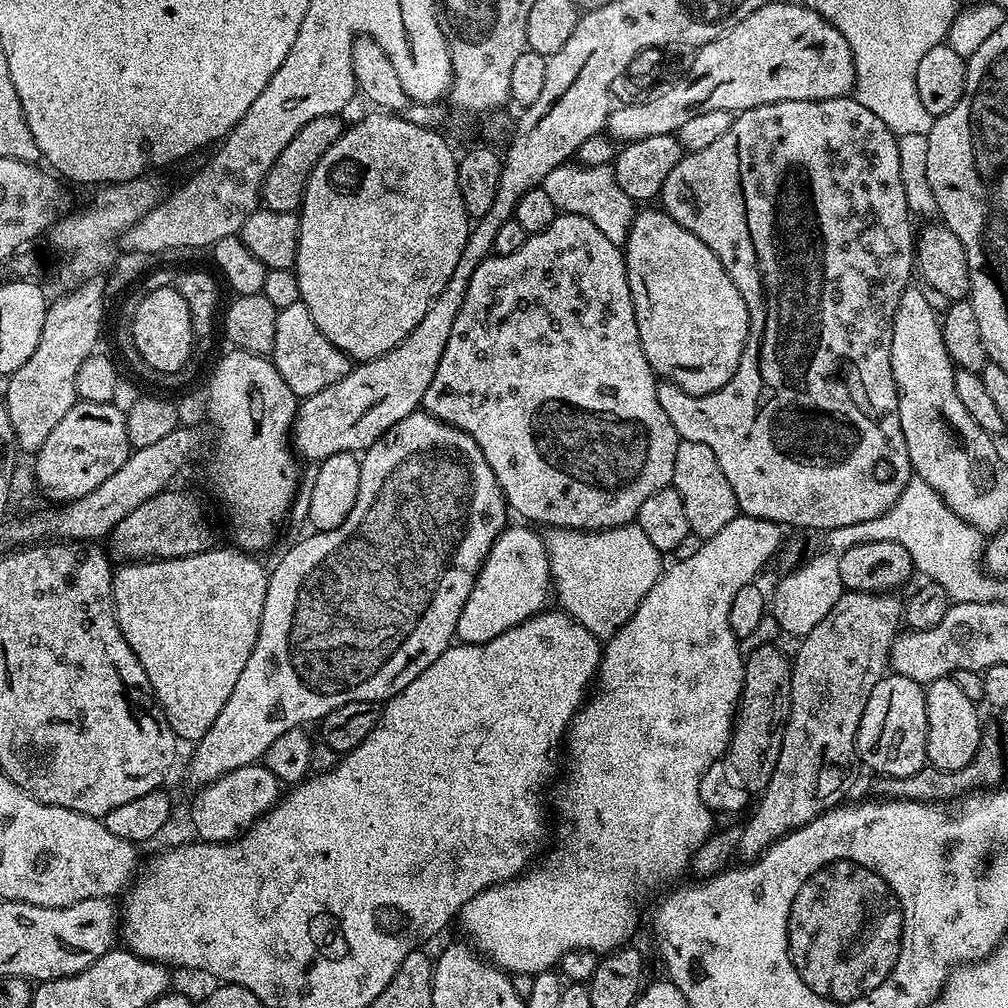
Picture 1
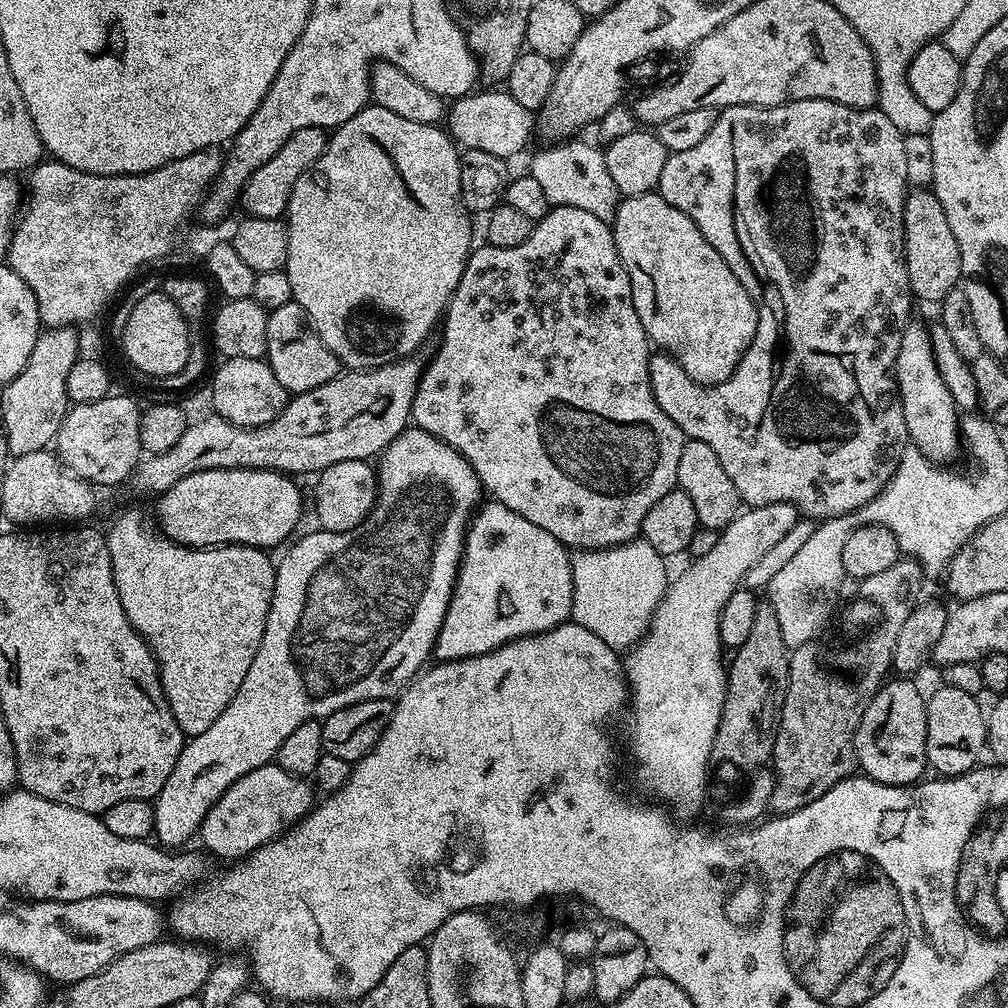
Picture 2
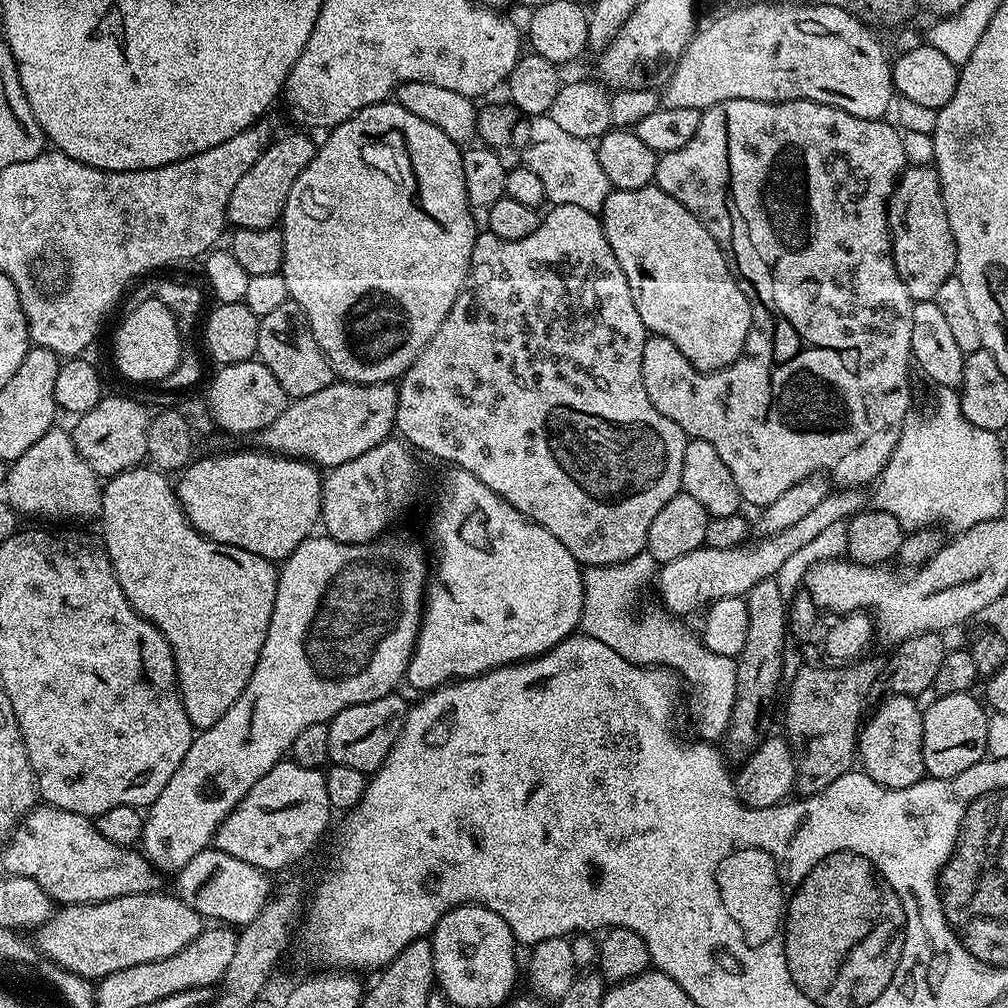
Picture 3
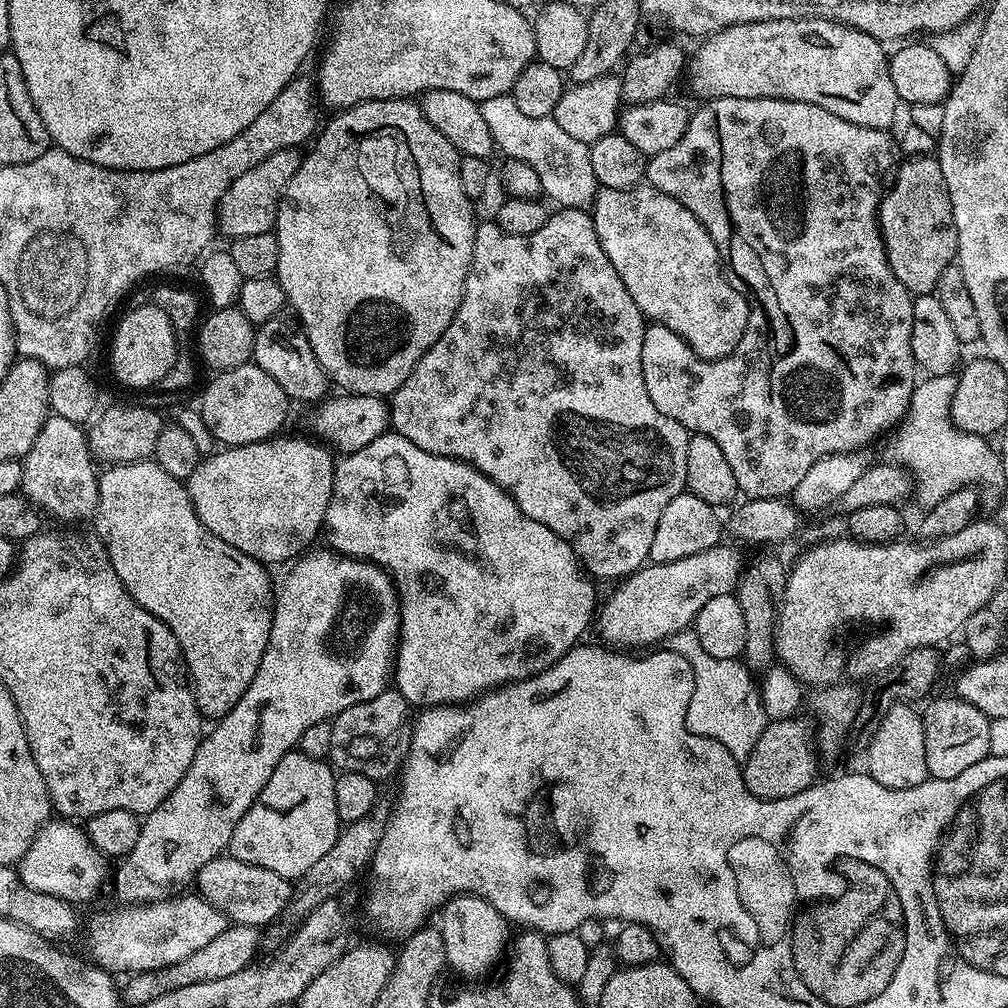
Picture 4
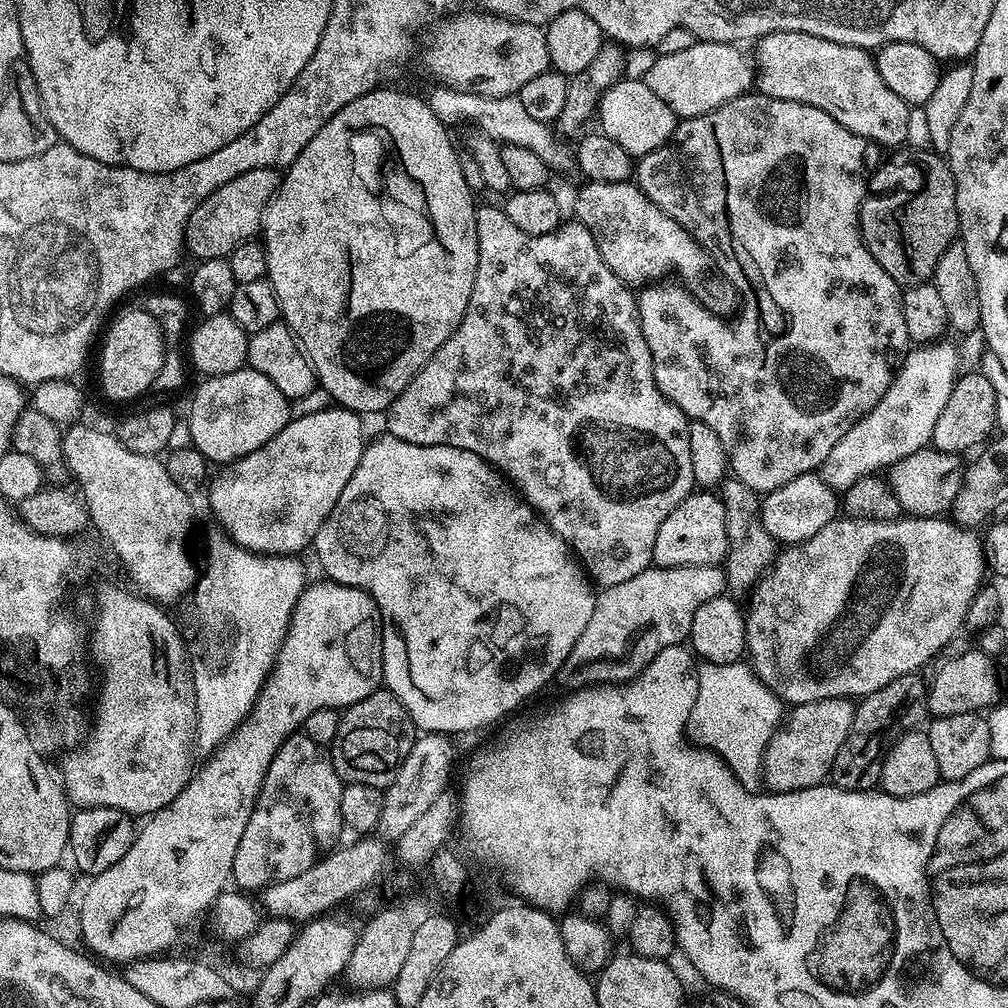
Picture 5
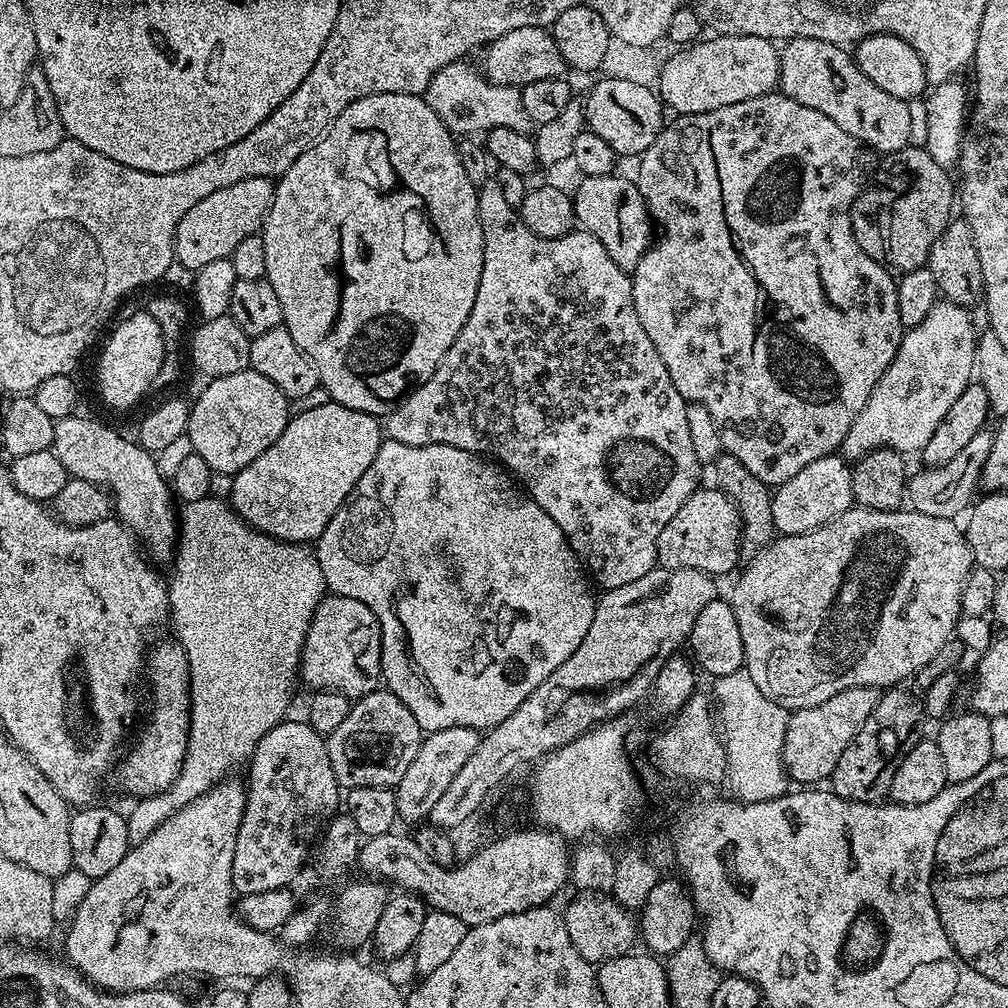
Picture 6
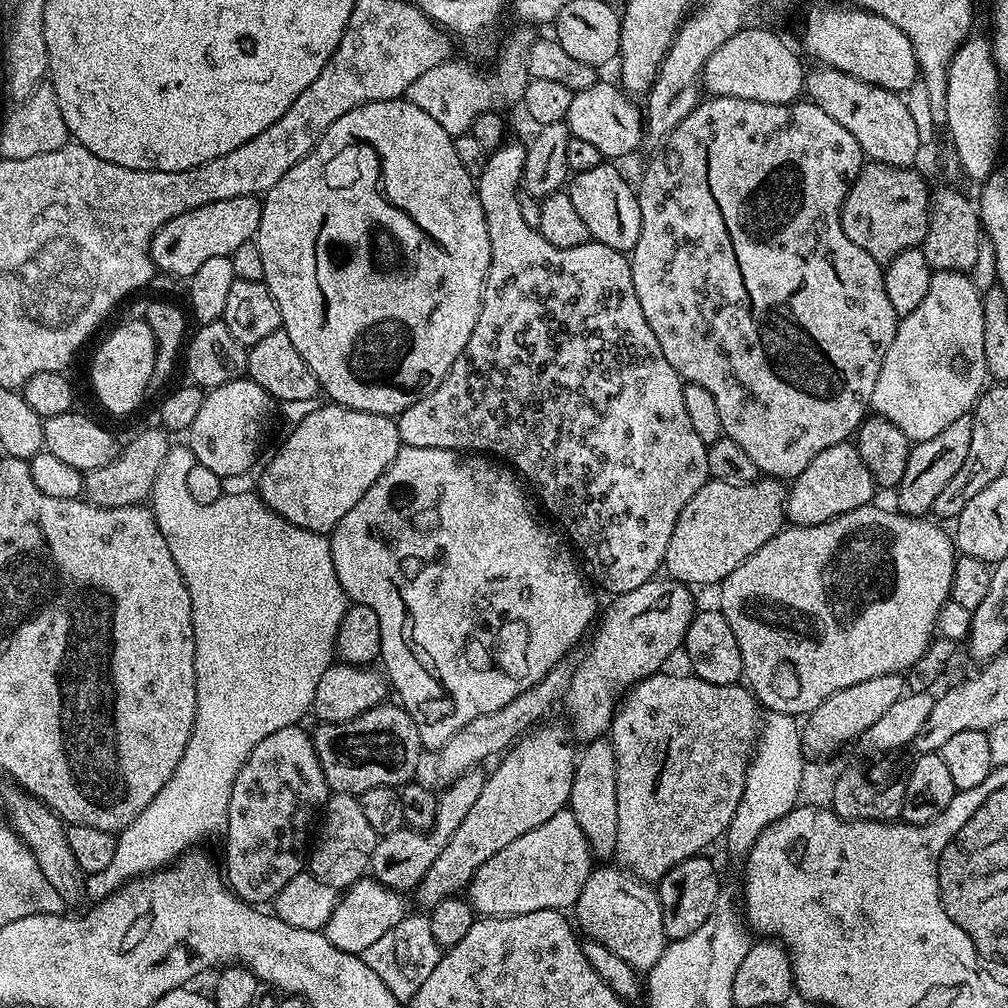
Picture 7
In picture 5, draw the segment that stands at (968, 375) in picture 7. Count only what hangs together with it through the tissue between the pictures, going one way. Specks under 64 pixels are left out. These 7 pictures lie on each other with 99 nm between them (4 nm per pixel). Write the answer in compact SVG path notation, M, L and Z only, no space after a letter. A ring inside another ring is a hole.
M944 343L913 347L903 357L904 365L901 368L899 365L886 394L882 394L880 401L838 438L822 465L824 481L837 493L843 494L858 482L858 478L879 473L879 468L891 469L902 458L931 445L934 422L938 422L938 414L942 414L958 375L956 349Z

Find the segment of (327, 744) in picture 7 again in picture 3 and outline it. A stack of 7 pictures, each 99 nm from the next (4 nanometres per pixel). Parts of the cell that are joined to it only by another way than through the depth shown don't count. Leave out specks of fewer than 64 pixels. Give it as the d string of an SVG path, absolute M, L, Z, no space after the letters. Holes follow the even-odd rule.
M394 691L382 698L374 698L374 702L362 702L343 708L333 720L329 720L329 761L338 766L351 766L352 769L362 770L366 774L377 772L399 738L400 728L408 714L409 701L404 701L400 695L399 691Z

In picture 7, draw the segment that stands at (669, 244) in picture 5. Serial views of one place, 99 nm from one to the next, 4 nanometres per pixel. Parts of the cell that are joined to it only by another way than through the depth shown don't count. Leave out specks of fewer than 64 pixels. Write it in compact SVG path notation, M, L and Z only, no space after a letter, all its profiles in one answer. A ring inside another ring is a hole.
M602 162L594 170L582 170L575 173L566 185L570 202L578 210L582 222L586 222L589 237L599 244L610 246L614 250L628 254L638 242L642 230L642 210L637 189L624 181L622 173L612 162Z

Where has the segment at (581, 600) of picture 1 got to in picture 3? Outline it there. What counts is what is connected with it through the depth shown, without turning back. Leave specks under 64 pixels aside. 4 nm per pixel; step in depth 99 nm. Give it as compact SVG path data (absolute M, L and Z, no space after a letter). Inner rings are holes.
M642 551L634 558L630 558L626 562L618 562L617 564L603 564L602 566L591 565L583 569L584 574L584 612L580 615L580 626L579 631L583 635L589 636L590 638L598 638L598 642L604 643L606 646L610 646L610 650L614 650L614 654L619 654L621 658L626 658L626 662L631 664L638 664L641 666L656 666L660 665L666 668L671 668L673 671L678 672L680 670L684 675L688 676L692 684L692 700L690 702L690 714L692 716L692 724L694 726L695 732L699 735L699 739L706 742L716 742L727 733L730 714L733 712L734 698L736 697L737 690L737 670L736 670L736 660L728 655L714 654L712 650L706 647L701 640L699 635L696 636L692 632L687 632L680 624L675 624L672 619L667 615L659 616L656 612L648 612L644 616L644 624L636 624L636 603L640 600L640 591L647 586L648 583L653 583L654 577L657 575L658 565L654 557L648 553L648 551Z

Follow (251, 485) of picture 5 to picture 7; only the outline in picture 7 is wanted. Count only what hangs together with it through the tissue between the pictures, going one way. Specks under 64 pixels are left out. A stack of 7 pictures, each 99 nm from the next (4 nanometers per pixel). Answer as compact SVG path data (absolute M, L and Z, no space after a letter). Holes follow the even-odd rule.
M324 402L321 408L308 412L296 424L296 429L284 440L280 453L269 462L260 476L258 495L286 522L294 526L302 526L311 532L331 533L333 528L346 518L350 510L378 482L385 470L394 462L401 448L400 435L396 429L396 421L390 416L379 416L369 412L359 412L353 408L344 408L341 404Z

